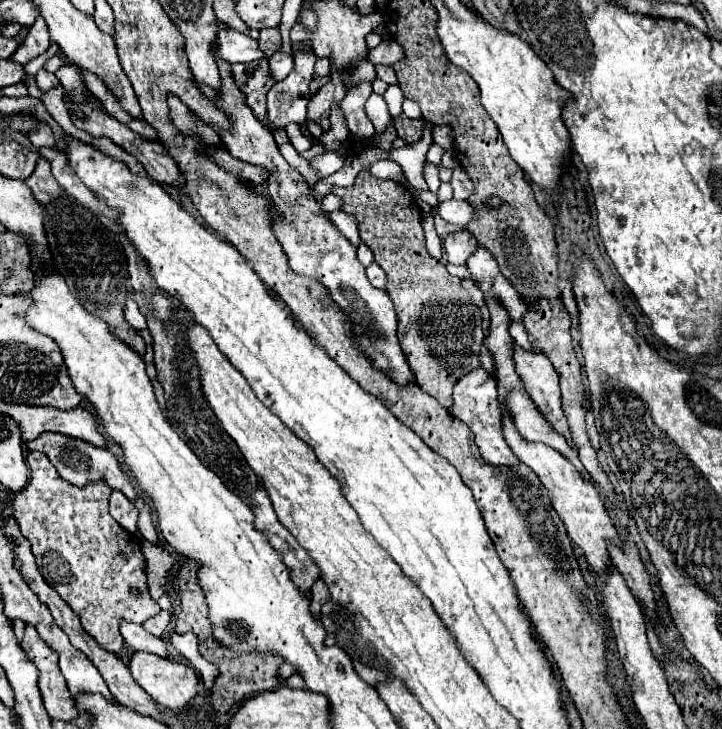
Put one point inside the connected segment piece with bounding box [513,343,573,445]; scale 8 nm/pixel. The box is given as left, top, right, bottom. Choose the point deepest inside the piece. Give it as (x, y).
(541, 382)

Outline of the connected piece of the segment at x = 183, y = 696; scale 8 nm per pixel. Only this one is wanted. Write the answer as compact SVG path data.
M137 651L137 653L133 653L133 657L131 657L129 671L131 671L133 679L135 679L159 705L163 705L163 707L167 707L167 709L181 711L181 709L189 707L191 701L193 701L195 695L197 695L199 675L197 675L197 671L195 671L193 667L187 667L187 665L183 665L183 663L169 661L169 659L161 659L161 657L157 657L157 655Z

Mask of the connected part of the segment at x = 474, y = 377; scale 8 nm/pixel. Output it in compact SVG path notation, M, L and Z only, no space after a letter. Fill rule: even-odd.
M481 367L473 369L471 373L463 375L455 387L453 387L453 405L449 409L451 417L457 417L463 421L475 435L475 443L479 447L481 457L489 465L505 465L505 467L515 467L519 459L511 453L511 447L507 445L503 431L501 431L501 419L503 419L503 409L497 399L497 381Z

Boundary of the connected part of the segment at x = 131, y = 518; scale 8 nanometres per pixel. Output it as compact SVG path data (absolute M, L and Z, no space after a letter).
M113 491L111 493L109 511L111 511L111 517L115 517L115 521L119 525L123 525L129 533L137 533L139 511L135 509L135 505L123 493L119 493L119 491Z

